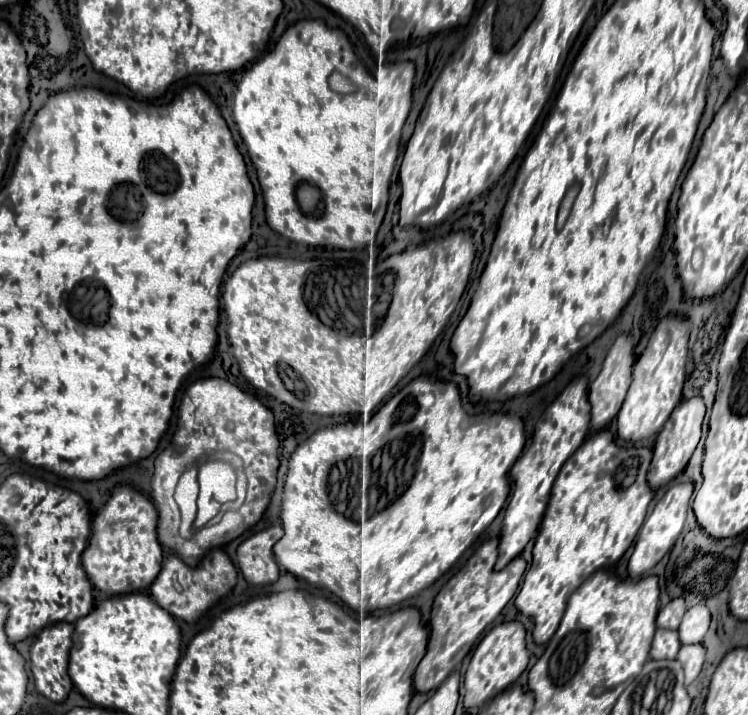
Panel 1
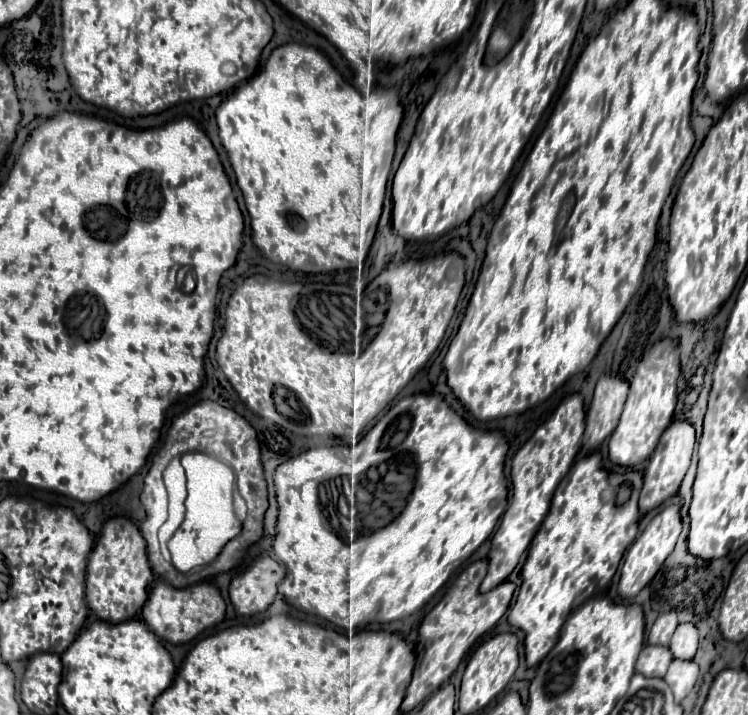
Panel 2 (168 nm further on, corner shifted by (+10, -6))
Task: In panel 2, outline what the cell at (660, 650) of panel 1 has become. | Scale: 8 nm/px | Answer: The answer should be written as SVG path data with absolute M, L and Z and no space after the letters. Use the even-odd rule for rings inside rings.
M648 644L642 648L636 660L636 672L646 678L662 678L670 662L672 662L672 656L668 648L654 648Z

